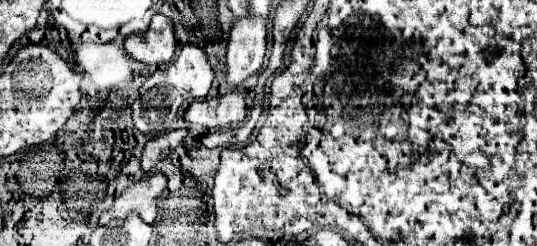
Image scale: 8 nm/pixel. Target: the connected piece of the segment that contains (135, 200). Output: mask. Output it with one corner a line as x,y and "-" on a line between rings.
153,172
141,182
133,182
125,192
114,200
113,206
100,216
99,225
106,226
111,218
125,218
129,212
139,212
147,224
155,222
157,216
157,198
167,186
167,176
163,172

